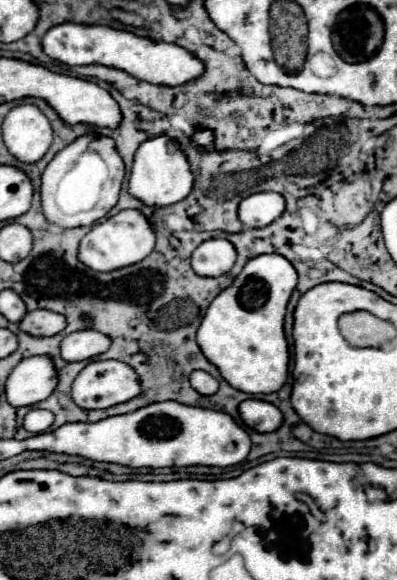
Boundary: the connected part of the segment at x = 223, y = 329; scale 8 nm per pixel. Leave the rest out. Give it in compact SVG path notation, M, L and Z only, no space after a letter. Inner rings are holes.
M277 253L259 255L257 259L251 259L237 275L233 285L221 291L221 295L217 295L217 299L213 299L213 303L209 305L197 329L197 343L203 355L219 369L221 377L231 387L245 391L249 395L261 395L261 393L275 393L285 385L289 375L289 345L283 331L283 317L295 285L297 285L297 271L283 255Z

